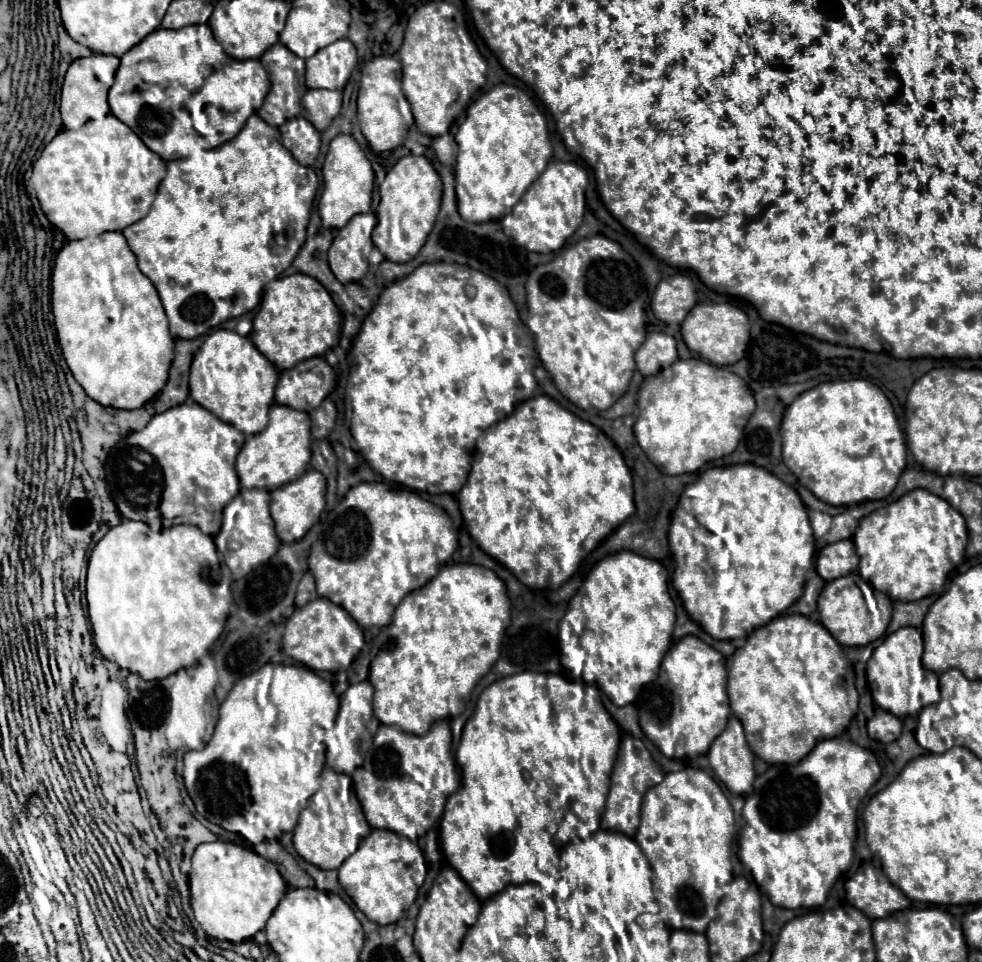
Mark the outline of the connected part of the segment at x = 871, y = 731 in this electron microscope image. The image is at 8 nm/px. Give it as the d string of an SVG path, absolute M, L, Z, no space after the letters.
M876 708L874 718L868 722L868 736L878 740L878 742L894 742L900 738L902 732L902 722L900 718L892 716L890 712L884 712L880 708Z

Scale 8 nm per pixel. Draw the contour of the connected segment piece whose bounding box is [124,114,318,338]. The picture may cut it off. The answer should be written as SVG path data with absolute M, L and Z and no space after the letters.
M252 114L246 120L244 128L238 132L236 138L224 142L218 148L206 150L198 158L184 158L184 160L168 162L168 174L160 182L158 196L156 196L150 212L142 220L138 220L136 224L132 224L132 226L128 226L124 230L128 246L134 252L134 256L138 258L138 268L154 282L154 286L156 286L156 290L160 294L160 300L164 304L166 316L170 320L170 334L174 338L196 338L196 336L208 334L218 324L254 310L260 304L260 296L262 296L264 284L274 280L274 278L278 278L292 264L296 252L304 244L304 240L306 240L306 226L308 226L308 218L310 218L310 208L312 208L312 202L314 202L316 190L318 190L318 176L316 176L316 172L310 166L298 164L298 160L280 144L278 136L280 136L278 128L268 126L258 114Z

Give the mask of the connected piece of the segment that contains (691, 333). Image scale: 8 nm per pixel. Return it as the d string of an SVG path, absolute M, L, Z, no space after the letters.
M728 302L696 304L692 312L688 312L688 316L684 318L680 332L686 346L692 352L700 354L704 360L716 366L728 366L728 364L738 362L744 356L746 346L750 342L750 322L748 322L746 312Z

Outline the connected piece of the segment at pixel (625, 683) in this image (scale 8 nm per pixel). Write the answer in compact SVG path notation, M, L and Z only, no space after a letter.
M622 550L600 560L584 580L584 586L572 598L564 618L559 624L559 645L562 665L573 679L598 686L616 706L626 706L636 700L642 686L656 678L660 660L670 648L674 630L674 602L668 594L666 568L650 558L642 558L634 552Z

